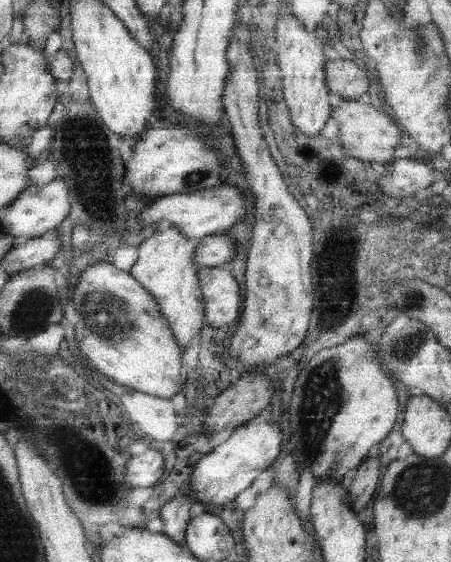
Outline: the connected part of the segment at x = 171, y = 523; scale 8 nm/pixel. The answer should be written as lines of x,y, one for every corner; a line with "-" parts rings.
177,495
161,507
160,517
164,526
163,534
178,545
185,546
185,531
190,518
192,499
186,495

